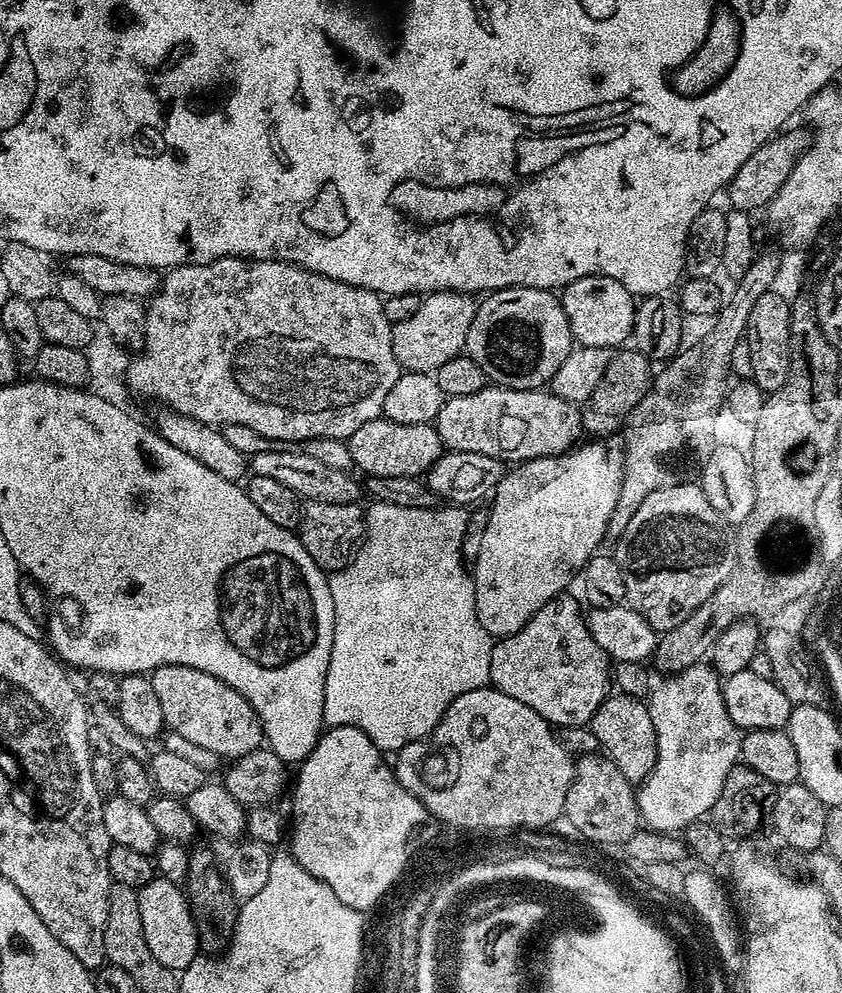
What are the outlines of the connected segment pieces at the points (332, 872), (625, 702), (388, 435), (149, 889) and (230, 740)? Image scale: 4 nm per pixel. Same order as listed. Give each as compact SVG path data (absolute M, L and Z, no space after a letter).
M338 726L337 728L329 727L327 731L321 735L320 741L314 746L312 753L299 765L300 773L294 776L294 784L296 780L296 789L292 792L292 824L290 820L290 836L292 832L292 848L290 855L310 874L314 874L314 878L324 880L326 886L330 886L330 890L334 890L334 894L338 894L338 898L342 898L342 902L346 902L346 906L357 908L362 913L367 913L368 908L372 908L391 888L394 888L393 879L396 877L396 871L404 868L404 859L413 859L416 845L431 845L432 839L436 836L436 828L438 829L438 821L430 810L426 810L426 806L422 802L418 802L418 798L414 798L414 794L410 794L402 786L402 782L398 782L393 765L386 761L385 753L380 751L378 746L374 746L374 742L370 742L370 738L366 734L362 734L362 730L358 730L354 726Z
M610 694L602 702L602 706L598 706L590 727L608 759L614 762L614 766L618 766L618 770L622 770L622 774L633 786L643 782L650 770L654 770L658 742L654 722L650 722L650 710L644 700Z
M383 418L358 426L358 430L354 430L354 434L350 434L347 441L352 463L357 469L364 471L365 477L420 478L446 451L432 424L403 424Z
M154 878L146 886L138 889L138 914L142 914L142 934L150 954L162 962L171 972L177 974L186 970L190 962L201 955L198 930L194 926L192 911L188 905L185 889L179 884L163 878Z
M164 664L150 673L154 695L162 705L162 718L167 731L182 734L187 741L205 750L213 751L219 758L234 761L242 754L250 754L265 743L264 731L258 714L238 690L226 686L214 674L194 670L190 666Z

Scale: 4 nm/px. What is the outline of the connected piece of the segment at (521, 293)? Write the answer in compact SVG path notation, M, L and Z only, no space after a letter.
M500 288L477 303L464 343L466 354L501 388L543 389L566 362L574 341L560 296L546 288Z

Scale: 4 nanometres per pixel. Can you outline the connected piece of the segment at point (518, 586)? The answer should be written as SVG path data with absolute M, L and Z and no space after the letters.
M577 443L575 448L568 452L563 452L561 456L547 456L546 458L534 458L526 460L515 465L513 470L505 471L504 477L498 482L495 492L490 497L492 508L487 509L488 521L486 530L482 534L482 547L478 550L478 558L474 561L474 567L470 575L474 586L476 587L476 609L478 610L478 622L482 622L484 629L489 632L493 638L503 638L522 630L546 602L550 602L554 597L561 595L568 583L577 579L578 573L584 567L584 563L591 556L597 555L599 546L608 536L608 523L618 506L618 498L622 490L622 478L624 477L624 461L619 451L611 452L604 444L584 444Z

